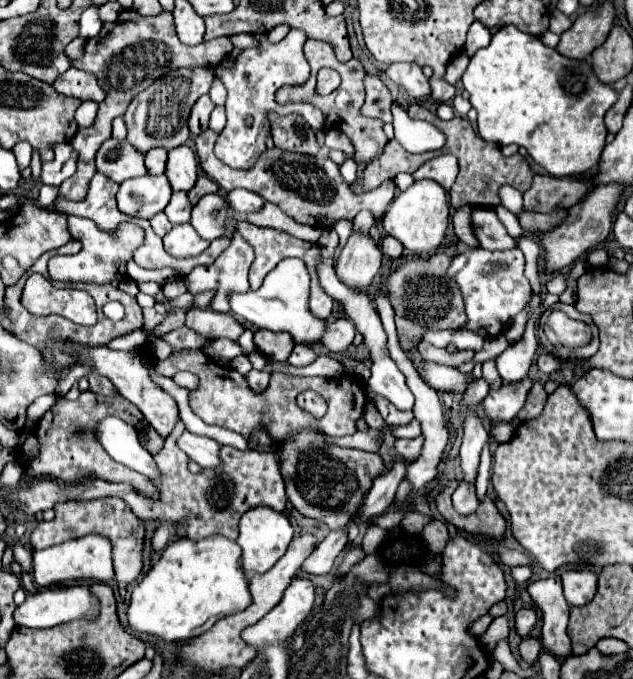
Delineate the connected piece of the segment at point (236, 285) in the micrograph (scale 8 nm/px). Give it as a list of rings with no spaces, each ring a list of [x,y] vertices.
[[[236,232],[232,236],[230,246],[210,266],[194,268],[190,272],[190,276],[184,278],[184,282],[186,282],[186,286],[188,286],[188,290],[192,294],[198,294],[198,292],[204,292],[204,290],[216,290],[218,294],[212,300],[210,308],[216,310],[216,312],[230,312],[230,304],[226,304],[226,292],[246,292],[246,290],[250,290],[250,286],[248,286],[248,270],[250,270],[252,262],[254,262],[252,246]]]

